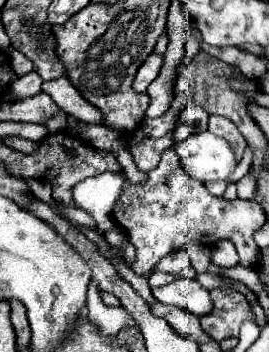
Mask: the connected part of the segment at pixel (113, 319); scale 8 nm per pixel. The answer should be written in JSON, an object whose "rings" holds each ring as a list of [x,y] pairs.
{"rings":[[[94,281],[88,287],[88,305],[86,307],[88,307],[90,319],[98,325],[98,331],[102,335],[114,335],[120,329],[124,329],[126,325],[132,325],[140,333],[138,321],[128,311],[124,311],[124,307],[108,307],[102,303],[100,289]]]}

